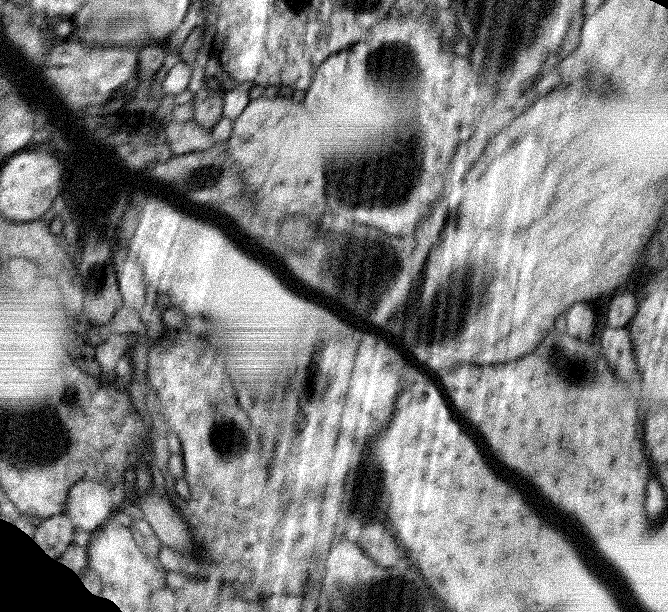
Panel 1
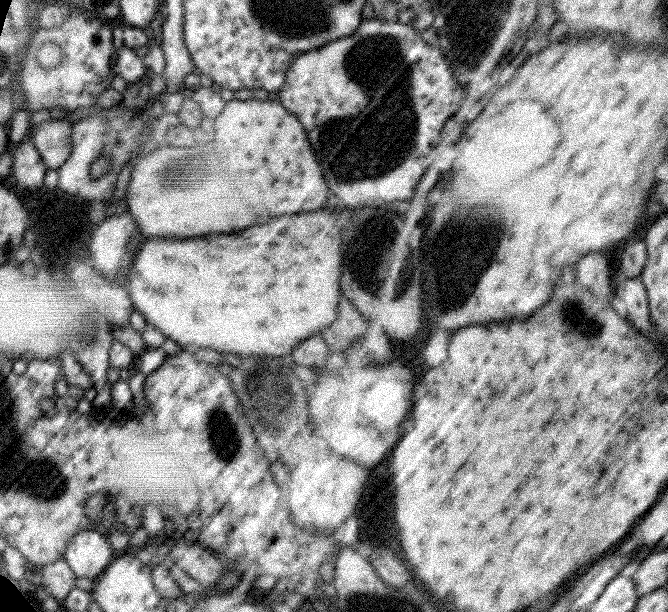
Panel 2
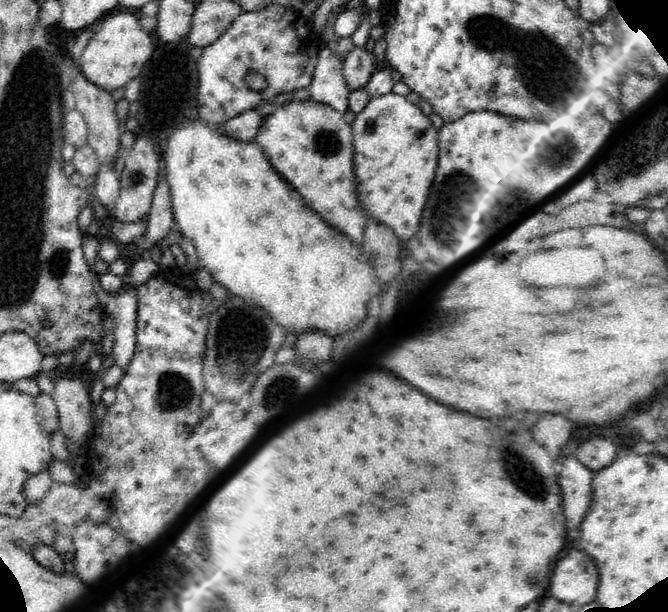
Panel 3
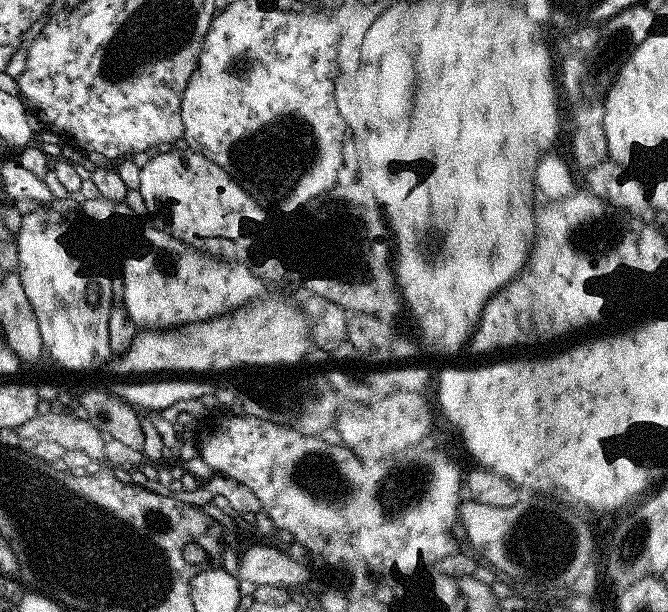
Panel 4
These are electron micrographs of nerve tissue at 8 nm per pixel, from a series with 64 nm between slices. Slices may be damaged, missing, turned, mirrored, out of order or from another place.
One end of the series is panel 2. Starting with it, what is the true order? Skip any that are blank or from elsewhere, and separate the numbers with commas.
2, 1, 3, 4

